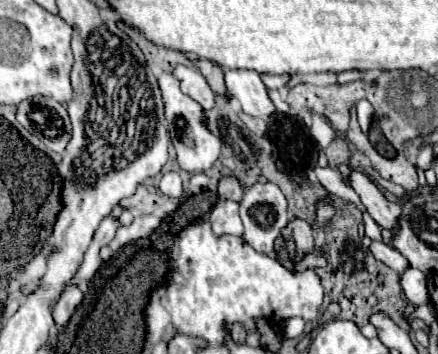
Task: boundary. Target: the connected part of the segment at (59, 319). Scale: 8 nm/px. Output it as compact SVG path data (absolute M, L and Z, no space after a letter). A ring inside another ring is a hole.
M68 285L62 291L58 303L52 309L52 315L54 315L54 321L58 327L64 327L68 323L68 319L72 317L74 309L80 305L80 301L82 301L82 291L78 285Z

